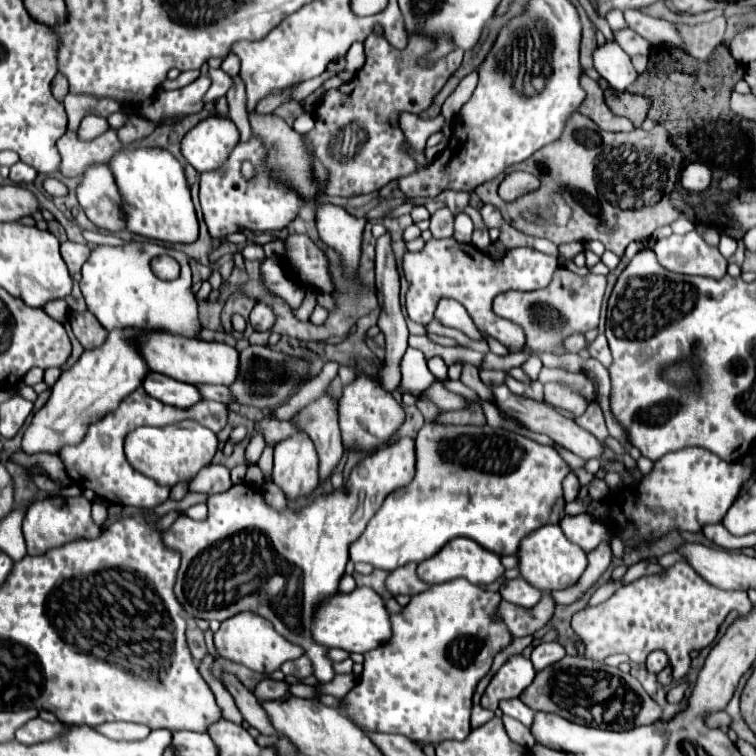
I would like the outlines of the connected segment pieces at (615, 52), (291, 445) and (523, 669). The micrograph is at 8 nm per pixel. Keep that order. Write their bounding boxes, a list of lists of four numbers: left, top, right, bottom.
[[592,40,638,92],[272,434,318,500],[482,654,534,710]]

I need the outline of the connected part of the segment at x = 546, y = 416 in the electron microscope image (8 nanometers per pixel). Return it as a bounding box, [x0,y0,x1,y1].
[488,384,602,458]

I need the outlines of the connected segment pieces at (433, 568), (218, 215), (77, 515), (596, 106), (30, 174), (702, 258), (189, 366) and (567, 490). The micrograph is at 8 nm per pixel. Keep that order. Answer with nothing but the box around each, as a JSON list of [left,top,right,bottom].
[[418,538,504,586],[200,136,306,238],[22,496,102,556],[578,74,634,132],[10,162,38,184],[652,232,726,280],[142,332,238,384],[564,472,580,502]]

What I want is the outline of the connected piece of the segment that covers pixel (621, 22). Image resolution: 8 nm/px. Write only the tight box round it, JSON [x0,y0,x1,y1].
[606,10,626,30]

